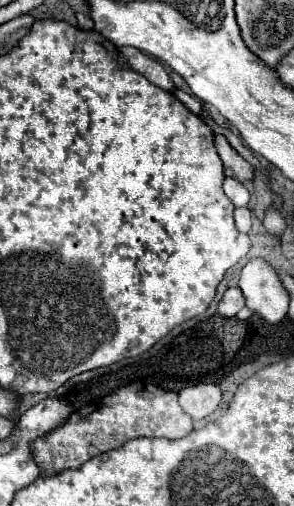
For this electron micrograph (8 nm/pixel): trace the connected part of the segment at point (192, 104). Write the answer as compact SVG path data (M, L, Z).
M175 89L175 91L172 92L179 101L181 101L192 113L196 115L200 115L202 110L201 102L197 99L195 99L193 96L185 93L184 91L180 89Z

